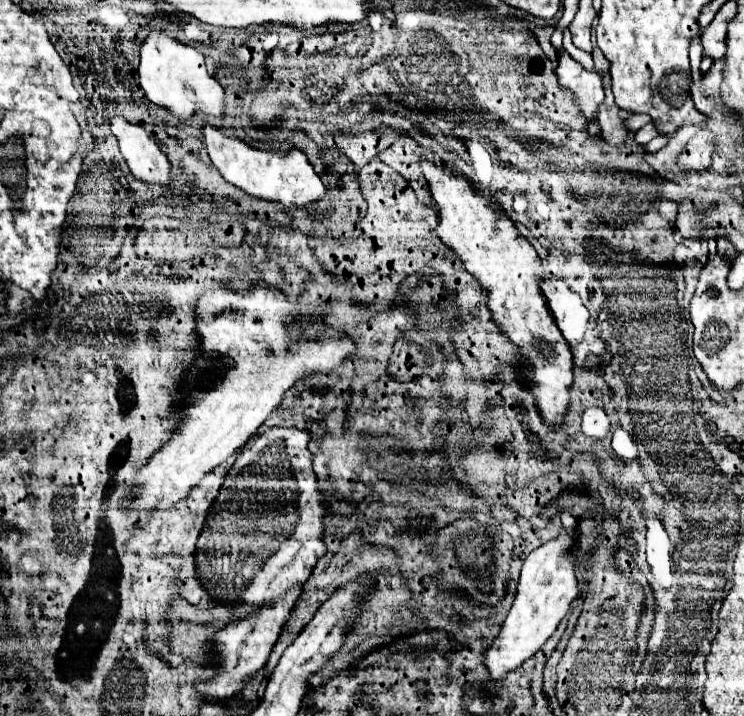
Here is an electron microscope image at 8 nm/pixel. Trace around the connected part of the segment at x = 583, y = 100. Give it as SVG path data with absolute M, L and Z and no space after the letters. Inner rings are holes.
M565 50L559 52L559 66L557 66L559 86L573 94L573 102L579 106L581 114L587 120L597 120L599 106L603 102L603 86L597 74L587 72L579 62L575 62Z

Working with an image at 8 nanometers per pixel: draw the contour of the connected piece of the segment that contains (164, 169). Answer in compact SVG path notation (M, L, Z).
M113 118L111 132L119 142L121 154L131 174L137 180L159 188L171 186L171 164L143 126L129 124L123 118Z

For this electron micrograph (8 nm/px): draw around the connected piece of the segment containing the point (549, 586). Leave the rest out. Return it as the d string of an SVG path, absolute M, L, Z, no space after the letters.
M565 530L555 540L545 542L527 556L521 568L513 608L505 618L501 634L497 636L493 646L487 648L483 654L483 664L489 670L489 680L493 682L505 680L509 672L515 672L525 660L529 660L557 630L559 622L569 612L571 602L579 594L575 578L575 558L577 558L575 532Z

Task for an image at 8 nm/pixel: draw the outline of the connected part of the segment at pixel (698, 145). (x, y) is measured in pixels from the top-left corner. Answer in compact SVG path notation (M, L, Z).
M709 130L697 132L683 148L677 158L677 164L683 172L705 172L711 170L711 156L713 156L713 134Z

